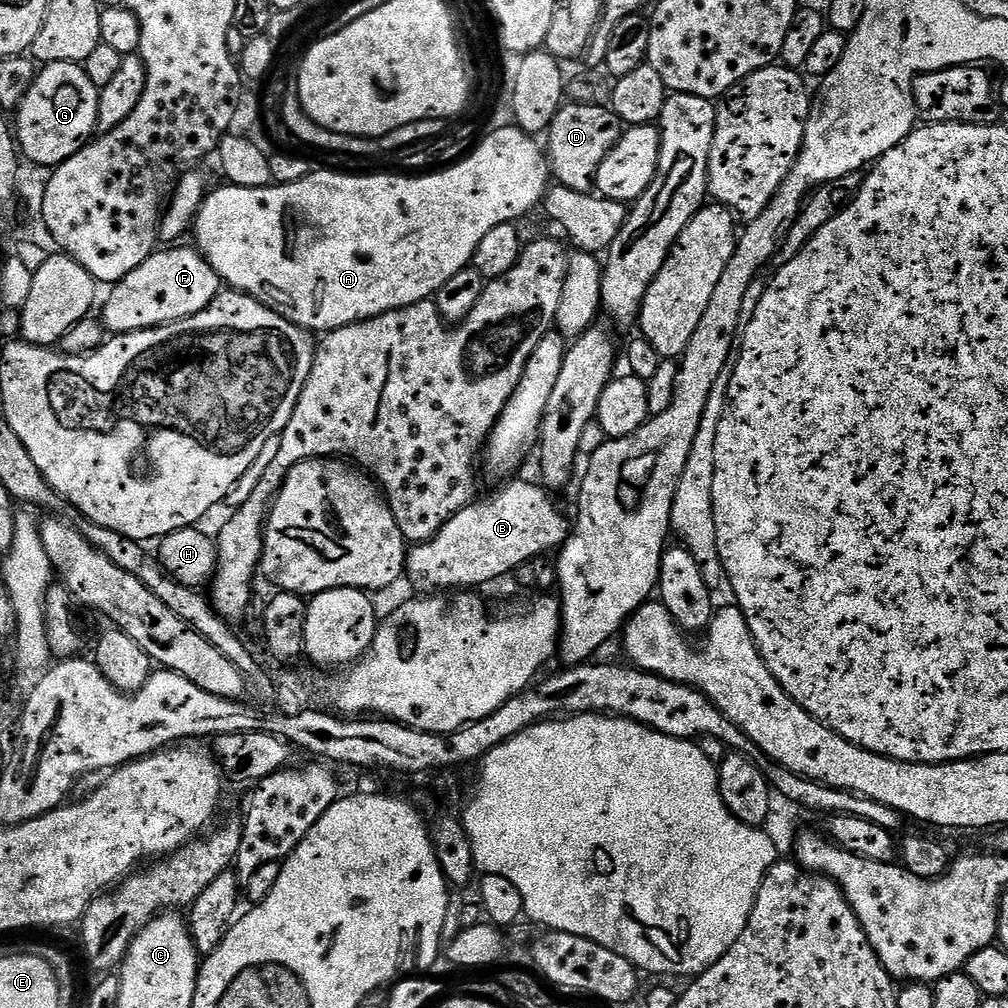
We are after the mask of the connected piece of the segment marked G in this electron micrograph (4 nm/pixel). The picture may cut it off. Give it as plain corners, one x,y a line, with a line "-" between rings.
54,62
45,64
37,71
36,80
30,90
22,98
19,108
14,113
14,135
19,151
25,161
33,160
47,170
55,169
56,165
69,160
78,150
93,139
97,131
98,102
100,89
86,78
83,67
70,62

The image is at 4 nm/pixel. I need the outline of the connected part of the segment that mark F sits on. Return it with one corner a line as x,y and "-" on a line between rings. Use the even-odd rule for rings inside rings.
168,246
165,252
156,250
136,270
111,285
112,293
102,315
102,323
109,333
137,332
190,318
216,300
222,291
220,275
195,247
180,247
184,246

